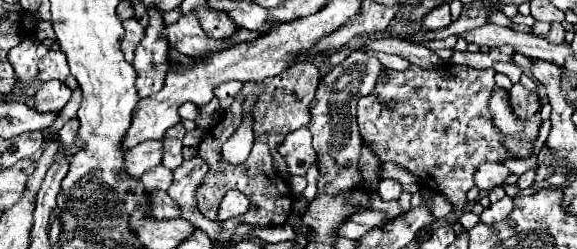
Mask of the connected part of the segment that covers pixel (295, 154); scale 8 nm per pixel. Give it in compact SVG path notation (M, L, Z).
M301 127L297 131L291 131L281 147L279 153L287 161L287 169L291 175L305 175L313 161L317 161L317 155L311 145L311 133L307 127Z

